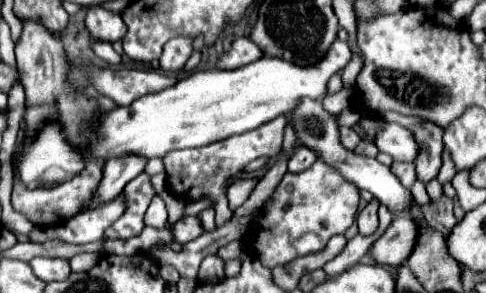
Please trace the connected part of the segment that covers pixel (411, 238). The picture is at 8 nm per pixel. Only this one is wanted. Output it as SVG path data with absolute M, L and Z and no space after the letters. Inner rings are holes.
M396 215L390 227L374 243L372 255L382 265L402 265L416 247L418 223L408 215Z

